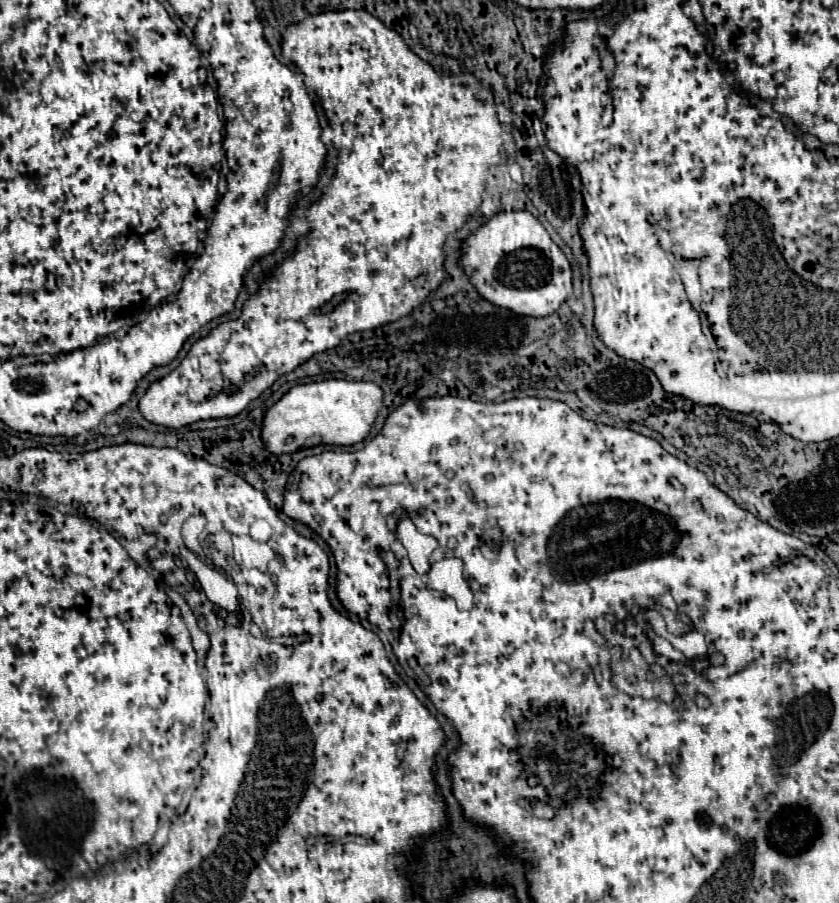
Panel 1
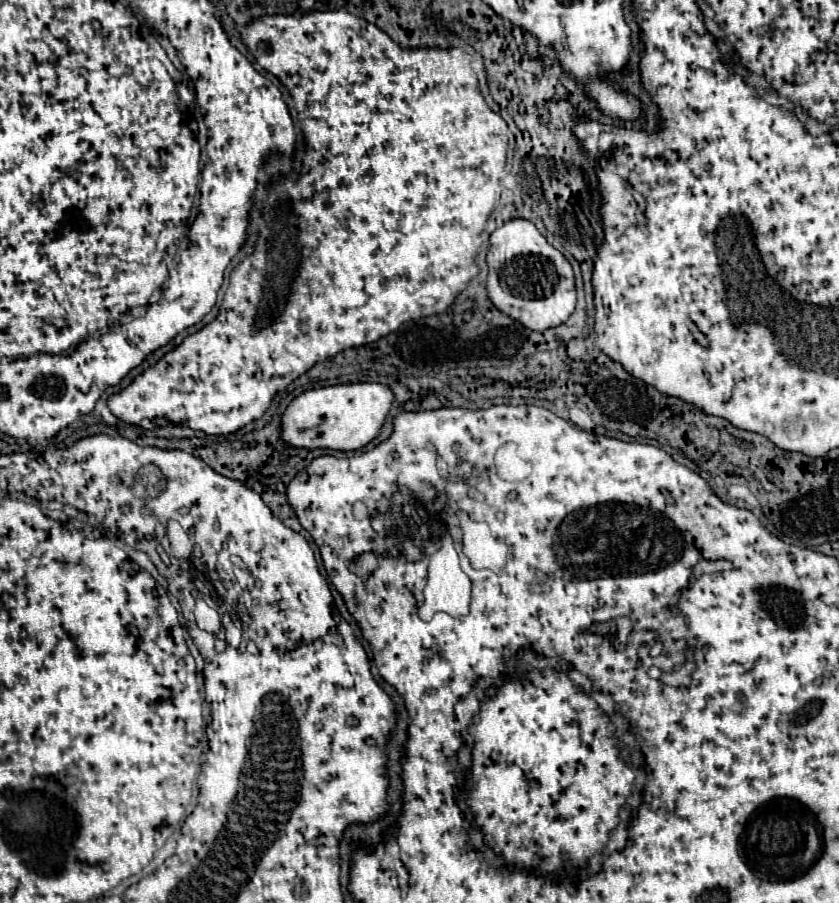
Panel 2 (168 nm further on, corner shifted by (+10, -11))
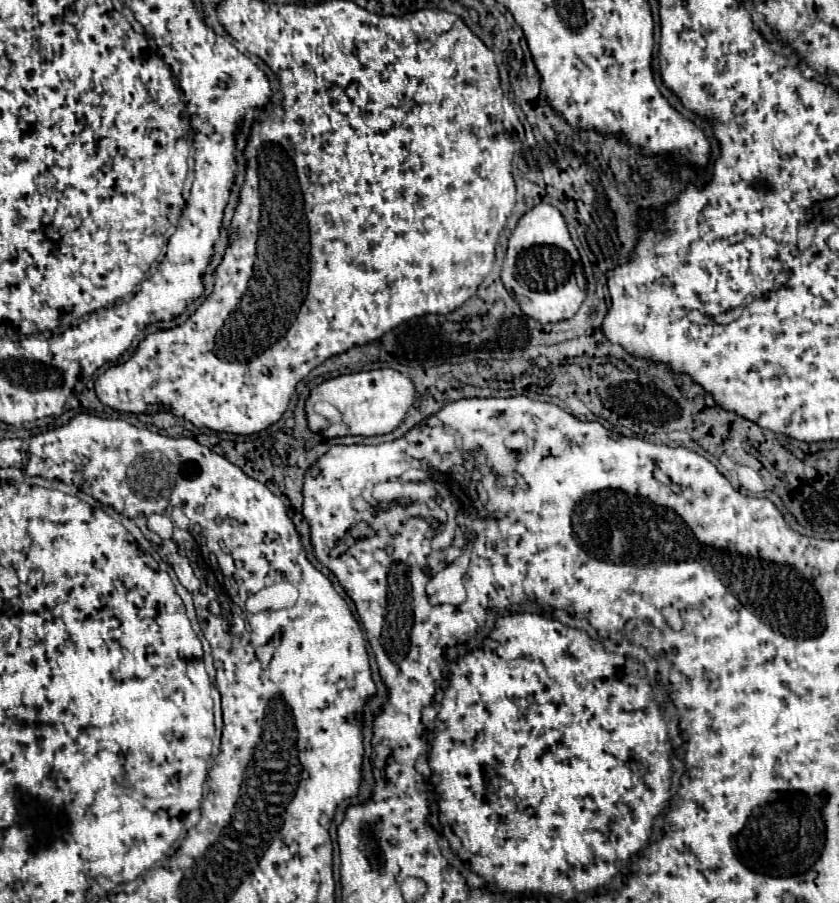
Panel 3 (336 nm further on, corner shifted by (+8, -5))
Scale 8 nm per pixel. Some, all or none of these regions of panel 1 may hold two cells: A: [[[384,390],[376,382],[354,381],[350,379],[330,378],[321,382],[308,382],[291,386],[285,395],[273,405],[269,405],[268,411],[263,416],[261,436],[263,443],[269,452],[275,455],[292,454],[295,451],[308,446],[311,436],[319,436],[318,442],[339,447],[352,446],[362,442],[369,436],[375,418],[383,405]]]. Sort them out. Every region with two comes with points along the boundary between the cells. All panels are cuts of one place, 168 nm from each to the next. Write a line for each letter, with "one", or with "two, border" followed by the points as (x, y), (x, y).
A: one

